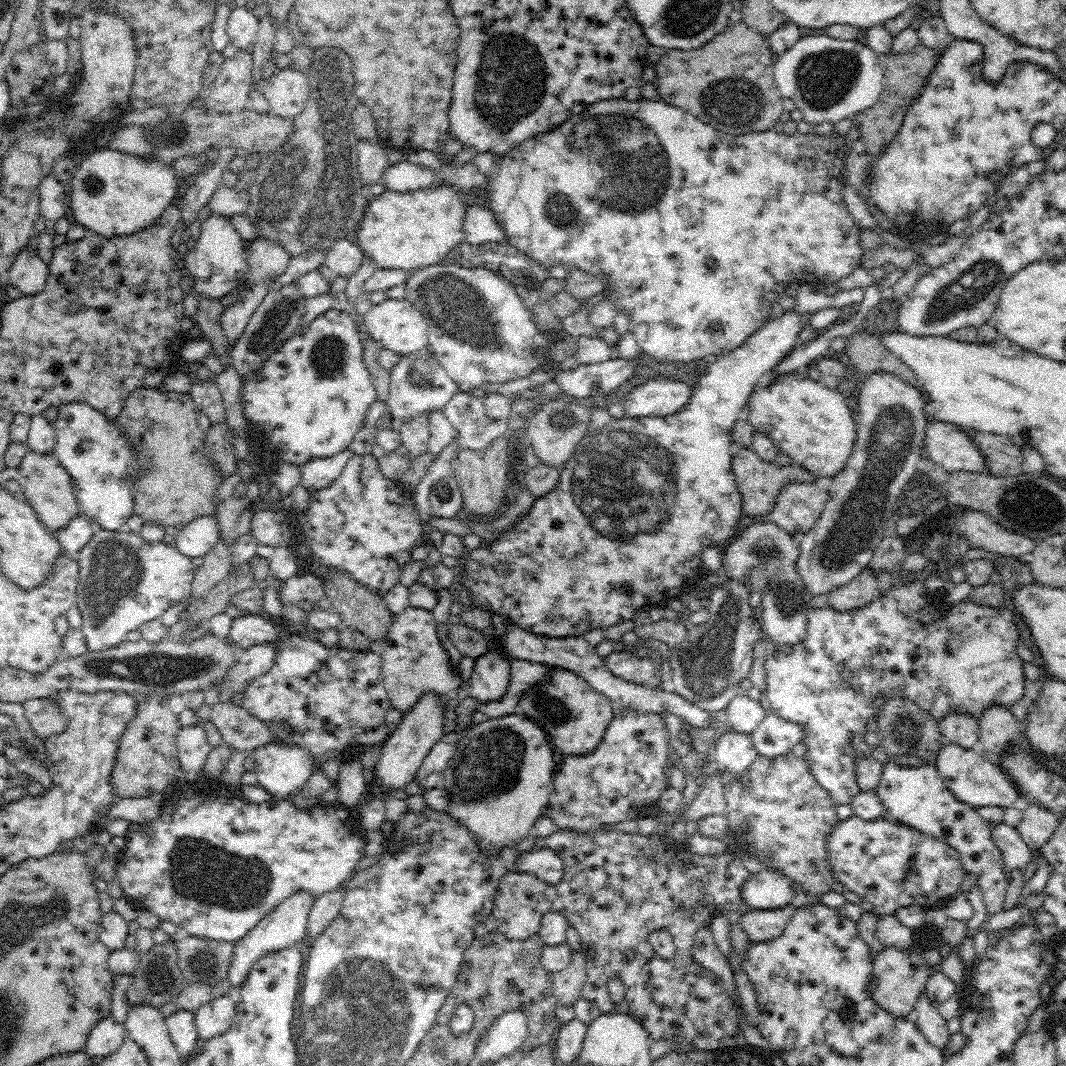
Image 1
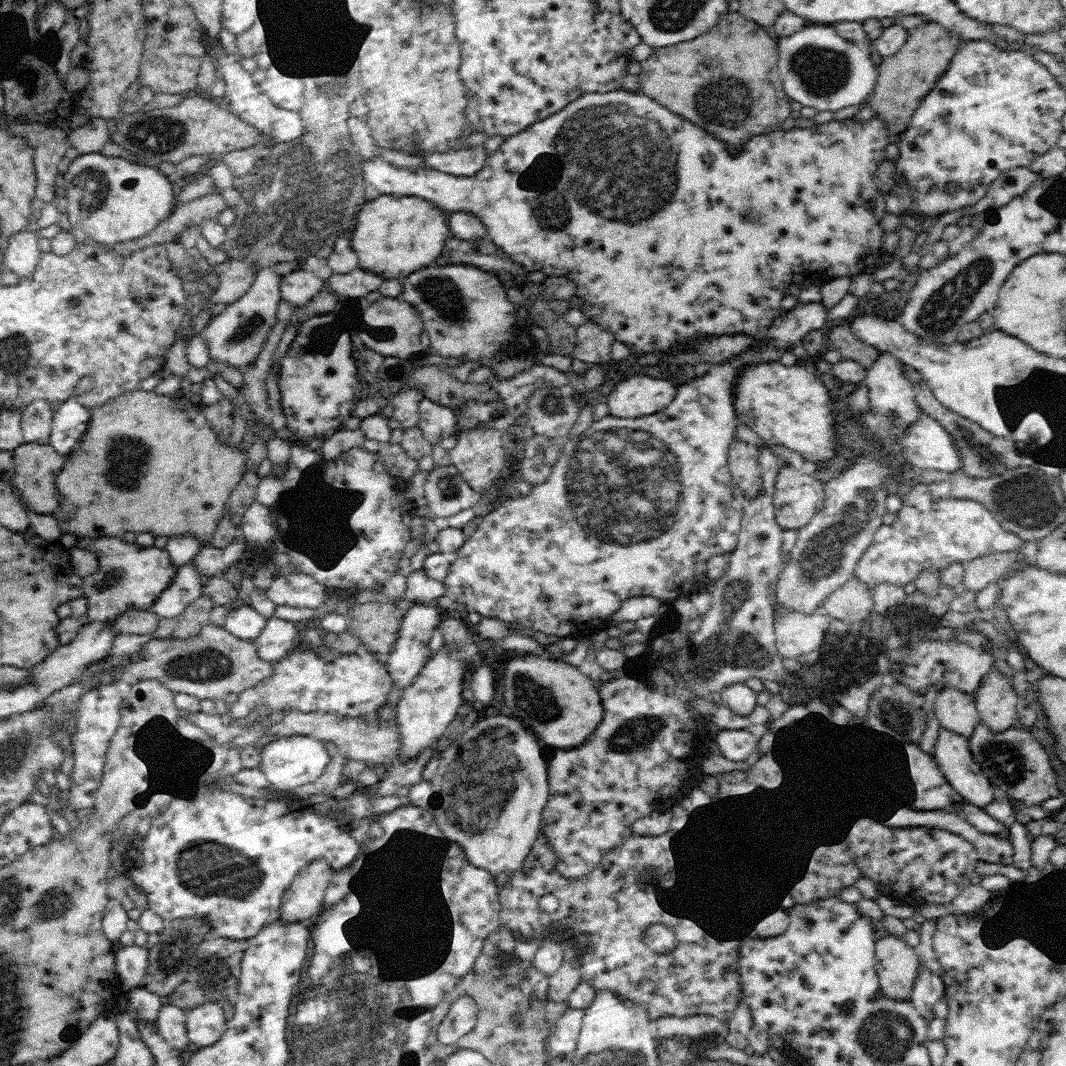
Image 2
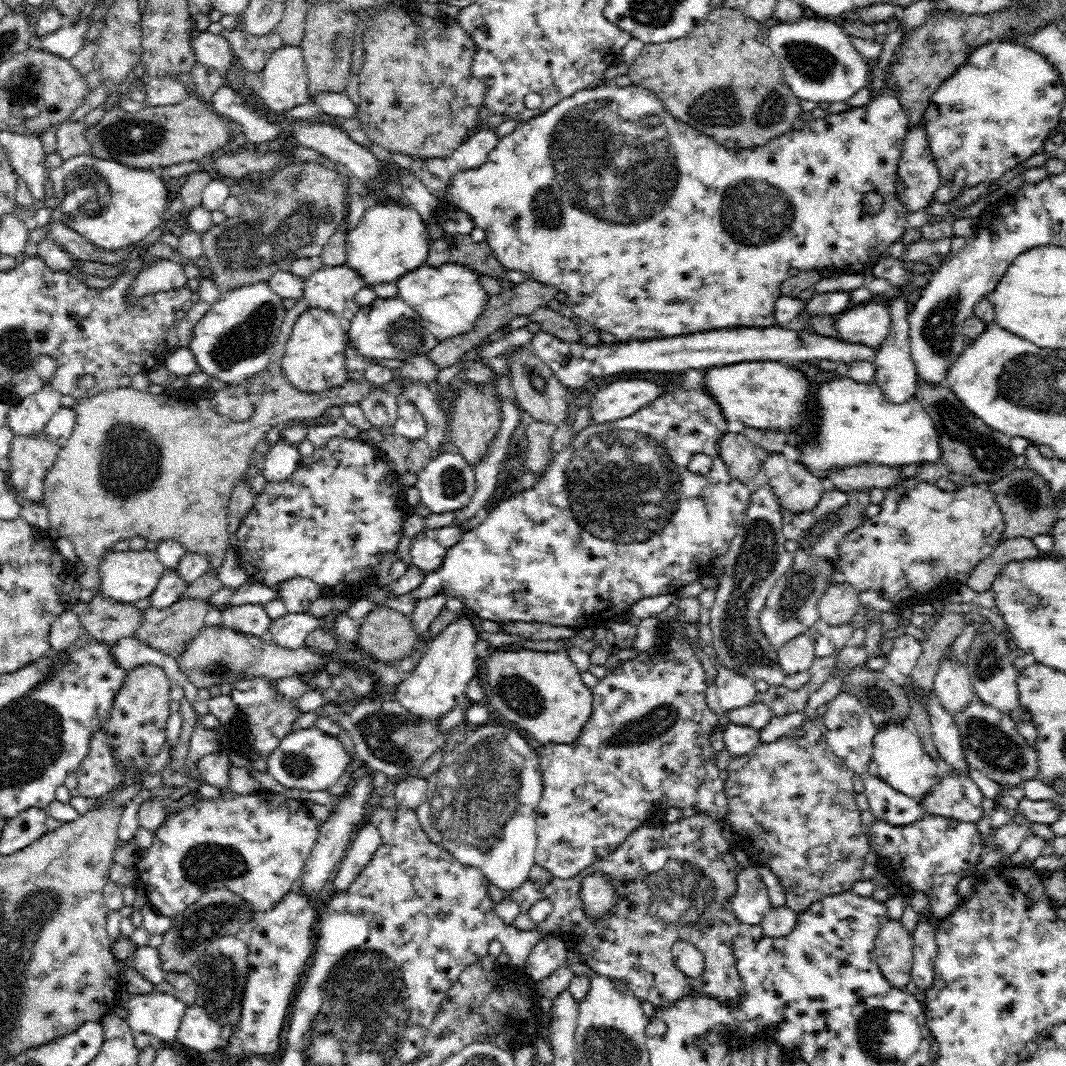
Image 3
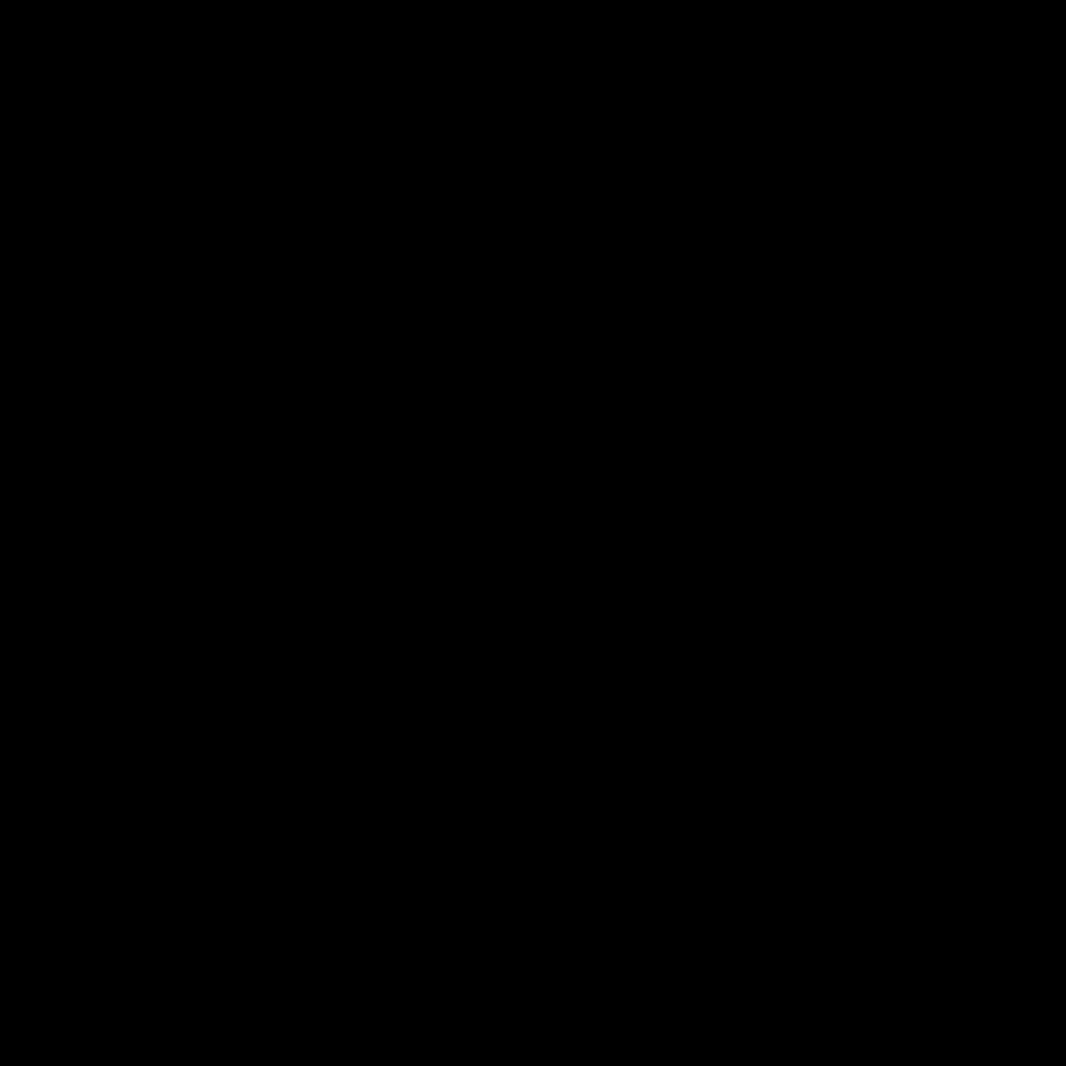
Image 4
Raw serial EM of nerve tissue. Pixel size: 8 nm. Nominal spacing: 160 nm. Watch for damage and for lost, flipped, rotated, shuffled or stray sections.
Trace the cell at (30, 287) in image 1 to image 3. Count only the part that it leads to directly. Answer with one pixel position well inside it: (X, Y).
(11, 237)

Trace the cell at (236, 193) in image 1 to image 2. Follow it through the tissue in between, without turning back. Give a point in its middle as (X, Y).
(187, 216)

